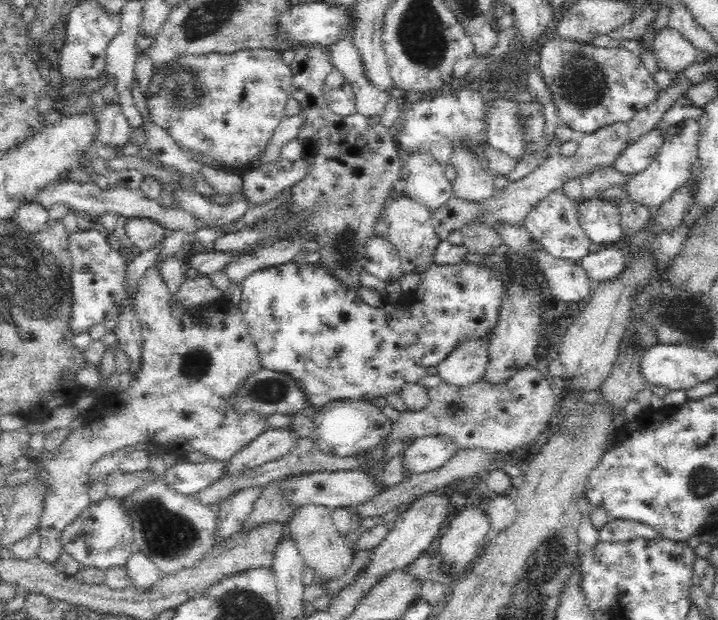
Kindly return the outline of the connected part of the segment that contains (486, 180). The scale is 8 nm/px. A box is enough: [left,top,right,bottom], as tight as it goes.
[450,150,494,202]

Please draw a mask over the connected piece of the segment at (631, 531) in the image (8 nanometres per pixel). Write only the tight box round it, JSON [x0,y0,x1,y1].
[599,520,661,543]

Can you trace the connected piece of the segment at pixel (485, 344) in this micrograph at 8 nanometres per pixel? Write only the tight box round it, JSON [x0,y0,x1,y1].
[437,329,492,388]

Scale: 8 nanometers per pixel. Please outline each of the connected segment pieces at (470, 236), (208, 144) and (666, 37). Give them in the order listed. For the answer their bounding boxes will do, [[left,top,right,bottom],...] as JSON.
[[459,222,504,254],[147,48,291,171],[653,27,699,72]]

